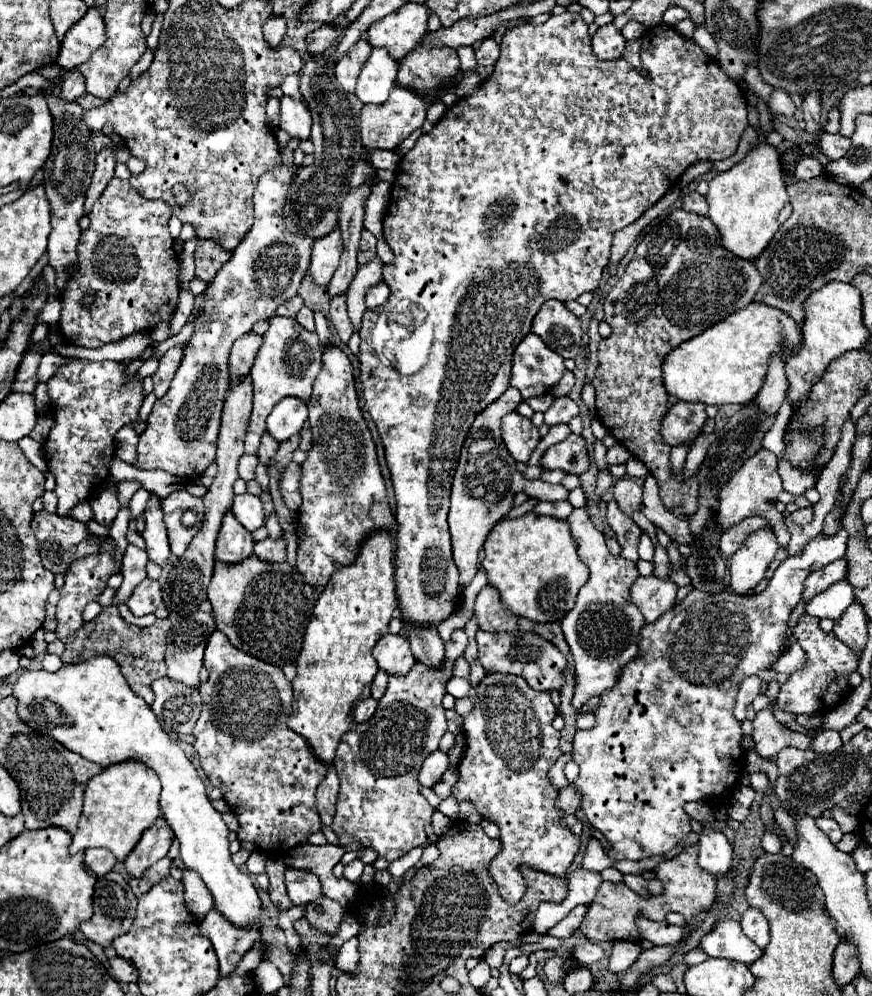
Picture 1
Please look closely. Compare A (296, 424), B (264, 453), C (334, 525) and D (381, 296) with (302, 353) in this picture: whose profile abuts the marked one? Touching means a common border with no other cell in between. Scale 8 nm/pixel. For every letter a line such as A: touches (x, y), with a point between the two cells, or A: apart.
A: touches (280, 401)
B: touches (259, 442)
C: touches (317, 375)
D: apart

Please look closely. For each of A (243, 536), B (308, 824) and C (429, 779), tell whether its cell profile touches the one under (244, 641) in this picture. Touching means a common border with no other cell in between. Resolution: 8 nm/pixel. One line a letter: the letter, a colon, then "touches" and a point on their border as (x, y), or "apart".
A: touches (234, 563)
B: touches (245, 651)
C: apart

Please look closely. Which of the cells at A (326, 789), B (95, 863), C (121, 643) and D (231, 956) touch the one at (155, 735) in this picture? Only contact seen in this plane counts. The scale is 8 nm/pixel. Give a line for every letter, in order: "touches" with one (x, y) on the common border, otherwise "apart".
A: apart
B: apart
C: touches (120, 670)
D: touches (233, 924)

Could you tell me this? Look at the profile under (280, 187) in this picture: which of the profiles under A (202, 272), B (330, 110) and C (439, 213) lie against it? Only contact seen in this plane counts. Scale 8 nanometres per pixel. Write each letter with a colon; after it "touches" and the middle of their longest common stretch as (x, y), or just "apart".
A: touches (220, 267)
B: touches (284, 205)
C: apart

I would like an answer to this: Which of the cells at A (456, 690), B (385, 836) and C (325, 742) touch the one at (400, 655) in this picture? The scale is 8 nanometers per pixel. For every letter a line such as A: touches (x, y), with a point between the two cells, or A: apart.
A: apart
B: touches (406, 673)
C: touches (373, 648)

